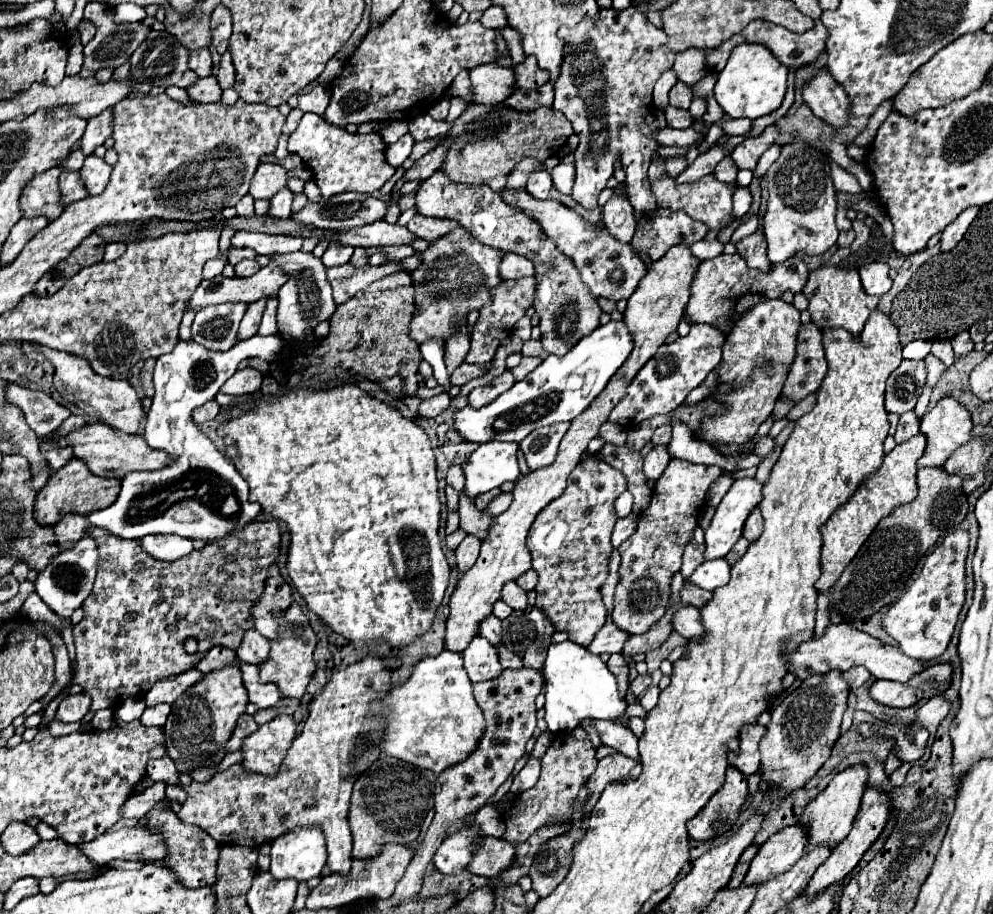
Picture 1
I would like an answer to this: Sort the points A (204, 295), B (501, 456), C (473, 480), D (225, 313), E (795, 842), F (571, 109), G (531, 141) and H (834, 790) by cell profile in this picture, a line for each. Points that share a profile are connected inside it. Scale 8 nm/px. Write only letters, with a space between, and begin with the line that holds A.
A
B C
D
E
F
G
H

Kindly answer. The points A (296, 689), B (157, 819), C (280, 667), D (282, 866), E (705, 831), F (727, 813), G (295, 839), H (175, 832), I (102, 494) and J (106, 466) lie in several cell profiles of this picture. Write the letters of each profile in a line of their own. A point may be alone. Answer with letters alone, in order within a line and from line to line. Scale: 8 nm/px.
A C
B H
D G
E F
I
J

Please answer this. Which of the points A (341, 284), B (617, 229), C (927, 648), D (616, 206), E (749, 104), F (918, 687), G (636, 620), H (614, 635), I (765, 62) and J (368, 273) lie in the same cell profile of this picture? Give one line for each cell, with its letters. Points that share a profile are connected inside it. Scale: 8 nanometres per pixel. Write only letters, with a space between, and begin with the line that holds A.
A J
B D
C
E I
F
G
H

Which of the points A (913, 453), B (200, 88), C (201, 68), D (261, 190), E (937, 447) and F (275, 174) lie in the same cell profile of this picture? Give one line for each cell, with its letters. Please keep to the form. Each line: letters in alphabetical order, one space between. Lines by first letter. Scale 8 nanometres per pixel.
A
B
C
D F
E

